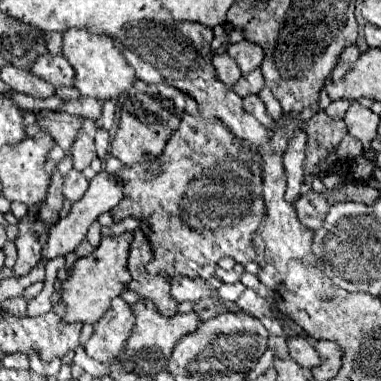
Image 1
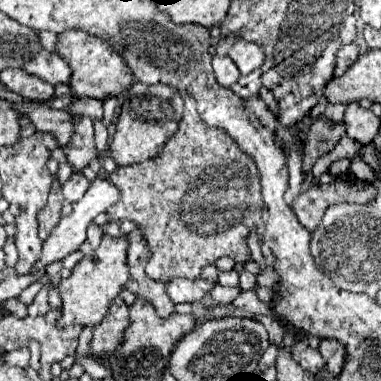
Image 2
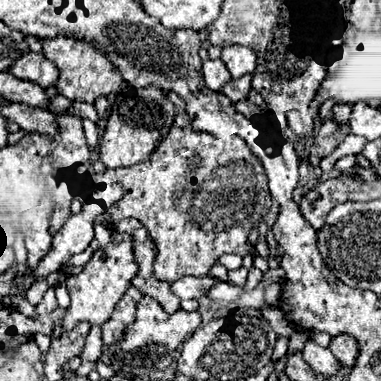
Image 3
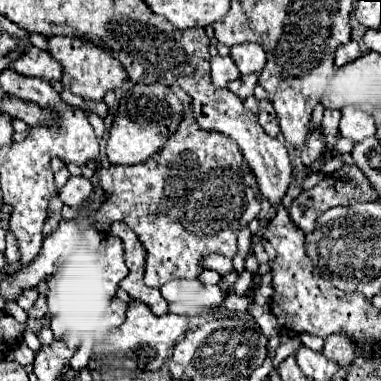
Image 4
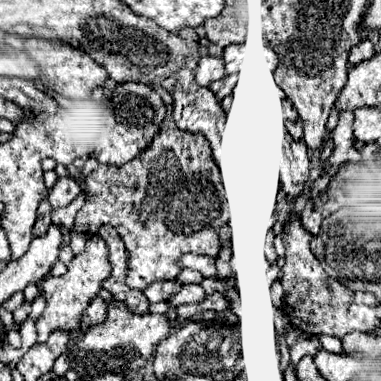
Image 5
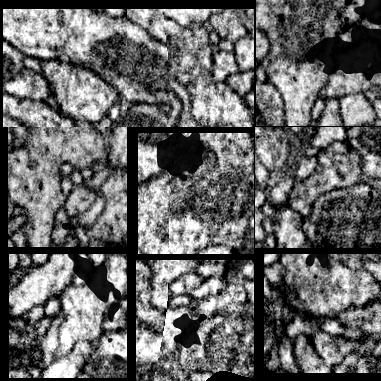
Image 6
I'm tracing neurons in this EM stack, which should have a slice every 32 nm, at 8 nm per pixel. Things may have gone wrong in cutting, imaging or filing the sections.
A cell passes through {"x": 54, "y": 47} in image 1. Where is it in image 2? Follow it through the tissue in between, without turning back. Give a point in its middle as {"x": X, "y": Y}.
{"x": 48, "y": 39}

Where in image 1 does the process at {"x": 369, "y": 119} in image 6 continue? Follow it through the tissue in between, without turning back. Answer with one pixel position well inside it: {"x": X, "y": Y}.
{"x": 361, "y": 123}

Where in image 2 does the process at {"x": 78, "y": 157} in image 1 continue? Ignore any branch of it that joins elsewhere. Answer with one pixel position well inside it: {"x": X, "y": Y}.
{"x": 81, "y": 150}

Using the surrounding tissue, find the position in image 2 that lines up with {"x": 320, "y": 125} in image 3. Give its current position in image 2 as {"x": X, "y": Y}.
{"x": 311, "y": 128}

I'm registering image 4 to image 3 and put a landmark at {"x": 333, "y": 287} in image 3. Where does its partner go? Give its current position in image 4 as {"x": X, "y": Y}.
{"x": 324, "y": 290}

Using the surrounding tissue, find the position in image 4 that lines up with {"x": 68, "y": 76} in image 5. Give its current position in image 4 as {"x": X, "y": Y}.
{"x": 85, "y": 76}

